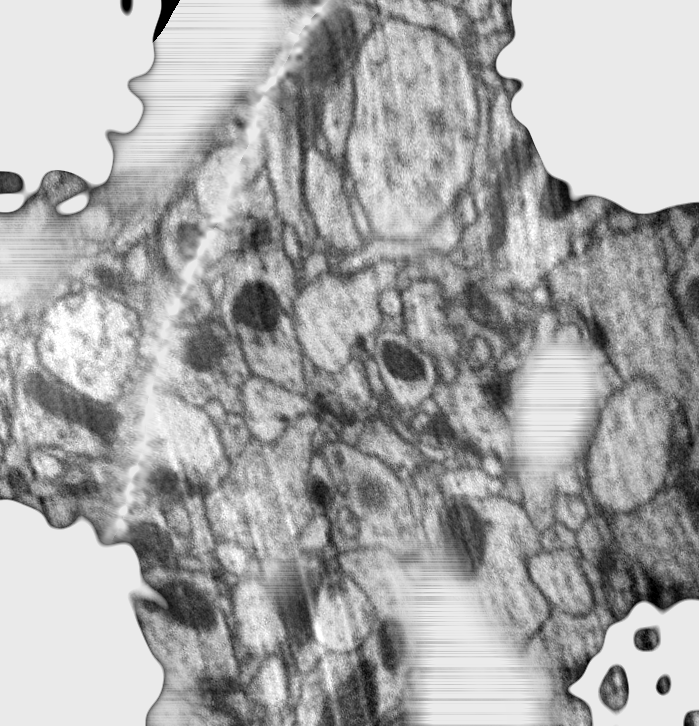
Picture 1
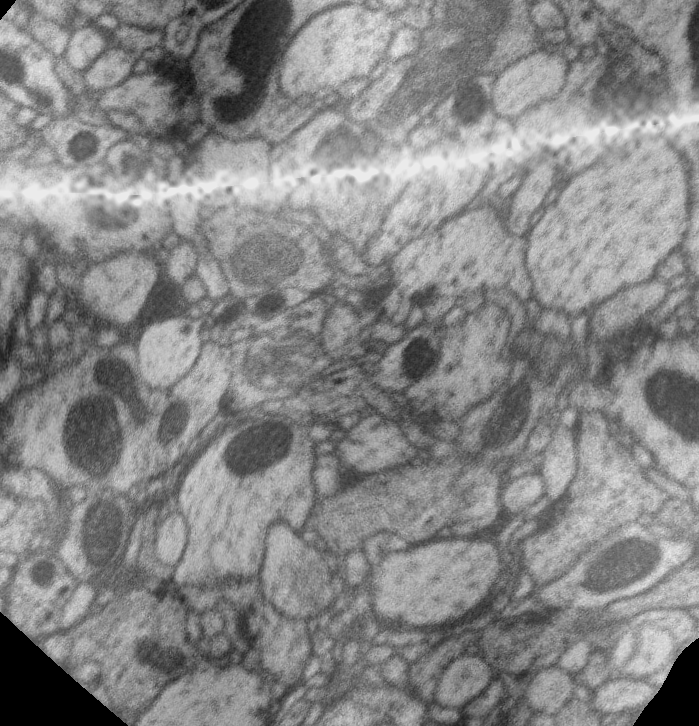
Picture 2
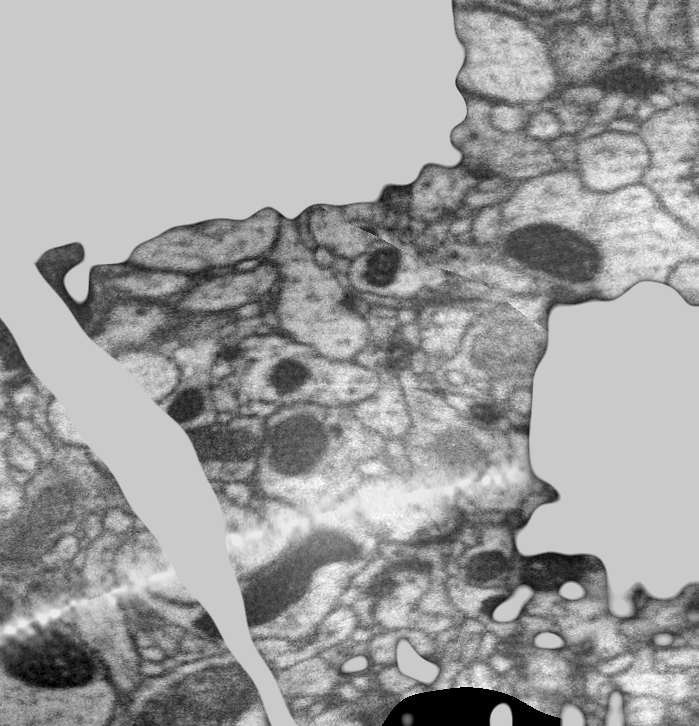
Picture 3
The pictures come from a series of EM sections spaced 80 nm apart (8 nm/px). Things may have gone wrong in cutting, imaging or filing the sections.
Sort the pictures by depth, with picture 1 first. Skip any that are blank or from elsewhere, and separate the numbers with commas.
1, 3, 2

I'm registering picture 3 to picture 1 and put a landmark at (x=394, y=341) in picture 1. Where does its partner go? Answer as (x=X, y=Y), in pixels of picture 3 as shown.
(x=352, y=265)

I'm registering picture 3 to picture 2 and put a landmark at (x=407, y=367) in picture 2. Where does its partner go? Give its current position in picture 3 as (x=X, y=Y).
(x=399, y=267)

